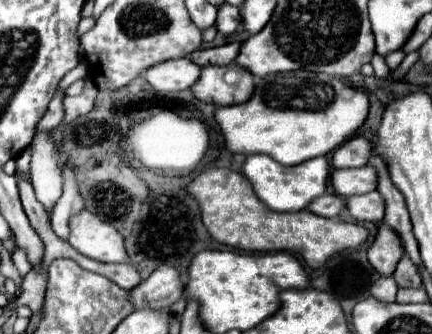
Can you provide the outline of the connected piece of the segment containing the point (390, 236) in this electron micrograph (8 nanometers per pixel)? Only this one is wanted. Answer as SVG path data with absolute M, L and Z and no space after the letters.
M379 223L379 231L375 235L373 245L367 251L367 257L371 265L381 273L381 275L393 275L399 259L403 257L403 241L401 237L387 227L385 223Z

